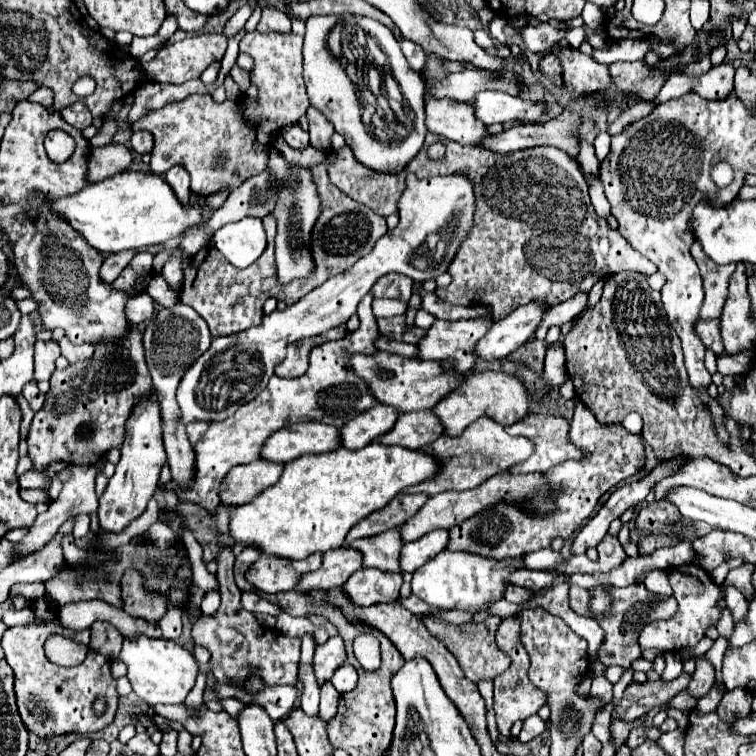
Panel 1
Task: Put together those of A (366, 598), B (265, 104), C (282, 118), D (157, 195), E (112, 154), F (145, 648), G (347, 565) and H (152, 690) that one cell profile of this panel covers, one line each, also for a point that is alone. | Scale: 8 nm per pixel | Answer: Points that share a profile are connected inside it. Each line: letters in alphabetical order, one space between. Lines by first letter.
A
B C
D
E
F H
G

